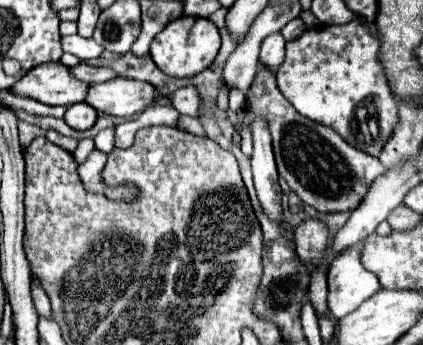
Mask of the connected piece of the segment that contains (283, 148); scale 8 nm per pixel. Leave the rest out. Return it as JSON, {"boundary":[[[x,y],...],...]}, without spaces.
{"boundary":[[[258,72],[250,88],[248,104],[254,104],[258,112],[262,112],[262,116],[266,116],[270,122],[272,146],[280,176],[304,204],[316,208],[322,214],[352,212],[362,204],[374,180],[388,172],[388,168],[378,158],[350,148],[334,130],[300,116],[282,96],[276,86],[276,76],[270,76],[270,72]]]}

